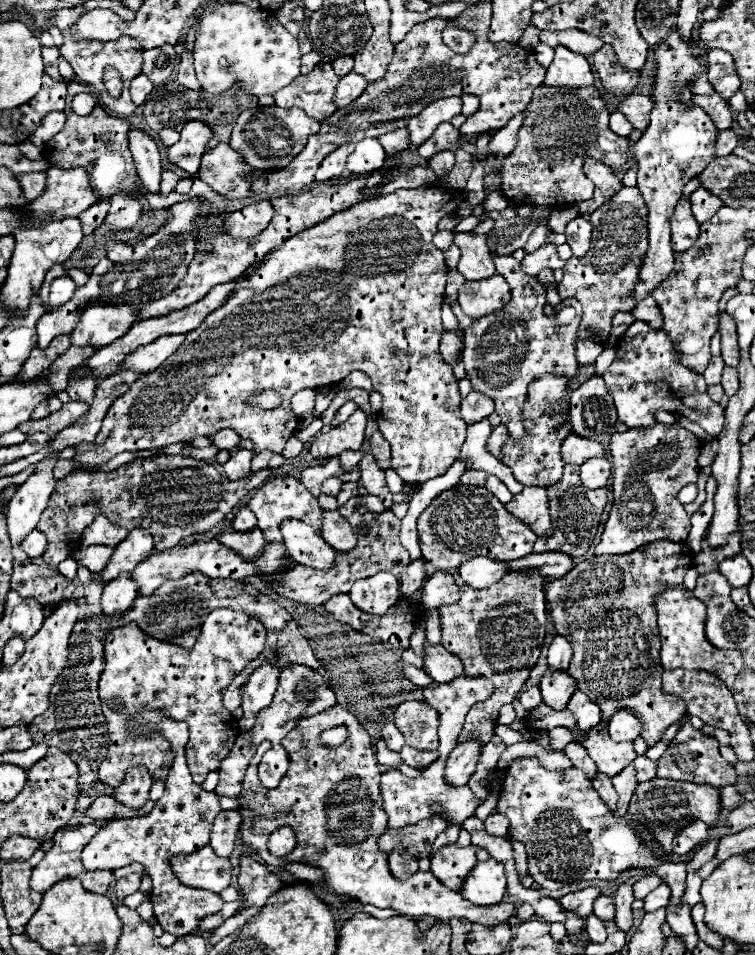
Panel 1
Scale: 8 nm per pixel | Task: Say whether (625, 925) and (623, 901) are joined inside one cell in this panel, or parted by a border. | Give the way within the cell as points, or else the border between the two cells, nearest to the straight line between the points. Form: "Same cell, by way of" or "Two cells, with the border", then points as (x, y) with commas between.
Same cell, by way of (624, 913)

